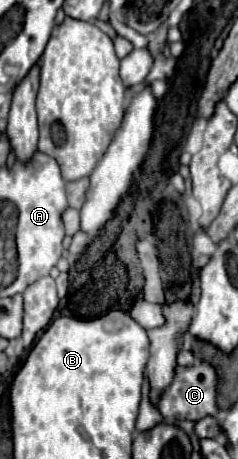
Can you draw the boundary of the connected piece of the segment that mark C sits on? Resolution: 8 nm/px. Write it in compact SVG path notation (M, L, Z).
M196 362L192 366L176 366L174 368L174 378L168 388L160 394L156 406L164 420L168 422L178 422L178 420L196 420L204 416L216 416L218 406L216 406L216 386L218 386L218 376L216 368L210 362Z

